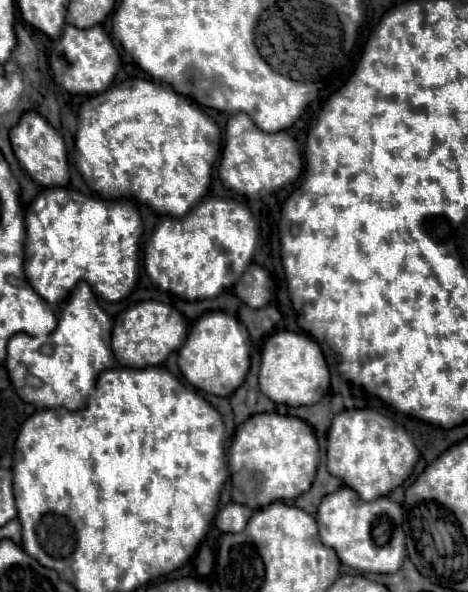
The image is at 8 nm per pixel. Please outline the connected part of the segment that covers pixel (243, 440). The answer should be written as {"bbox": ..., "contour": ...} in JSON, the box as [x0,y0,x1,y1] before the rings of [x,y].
{"bbox":[228,413,318,509],"contour":[[[280,413],[252,415],[238,427],[228,451],[232,499],[250,509],[262,509],[280,499],[296,499],[310,489],[316,477],[318,453],[318,441],[306,421]]]}

